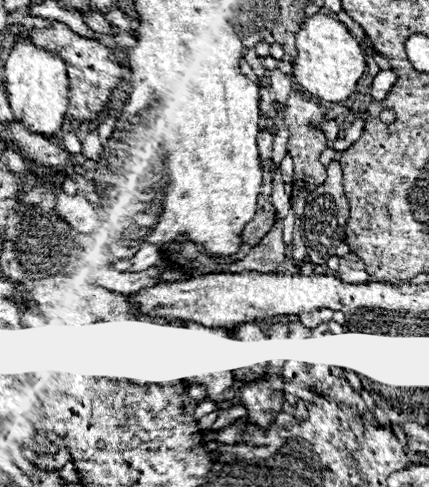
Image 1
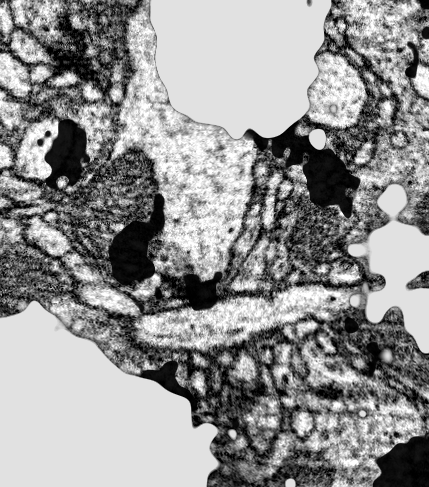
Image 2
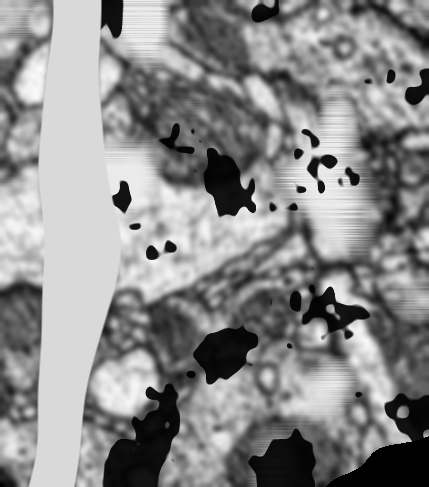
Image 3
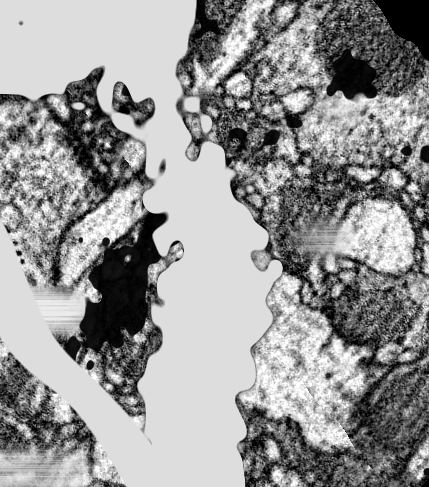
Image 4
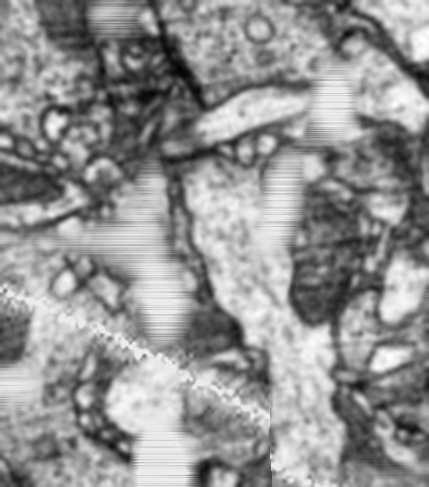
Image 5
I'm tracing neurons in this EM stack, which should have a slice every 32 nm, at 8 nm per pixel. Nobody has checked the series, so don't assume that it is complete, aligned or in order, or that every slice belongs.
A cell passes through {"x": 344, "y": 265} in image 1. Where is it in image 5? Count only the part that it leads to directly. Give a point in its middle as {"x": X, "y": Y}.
{"x": 70, "y": 226}

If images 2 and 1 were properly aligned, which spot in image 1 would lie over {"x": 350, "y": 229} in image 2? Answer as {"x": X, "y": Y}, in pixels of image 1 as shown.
{"x": 348, "y": 220}

